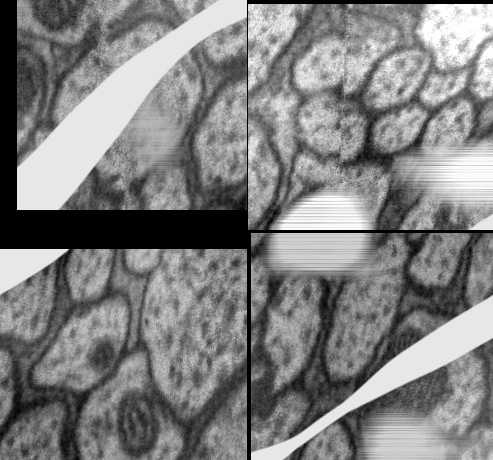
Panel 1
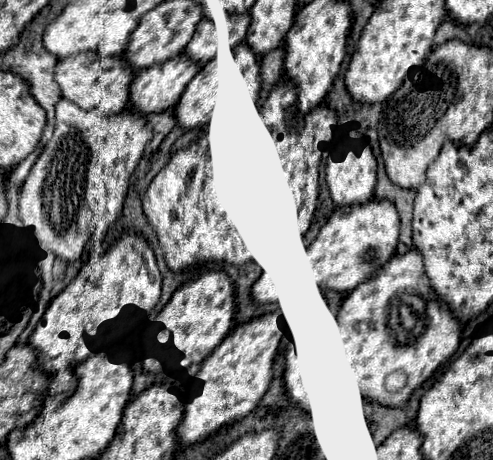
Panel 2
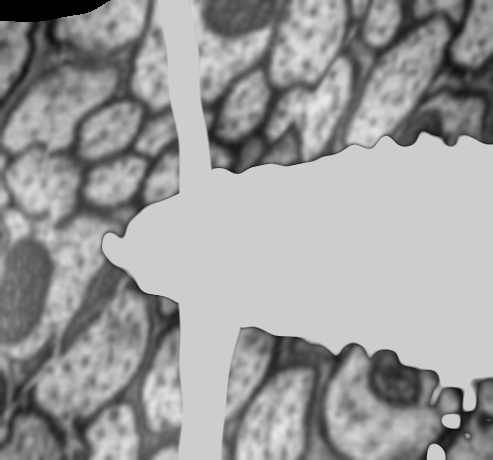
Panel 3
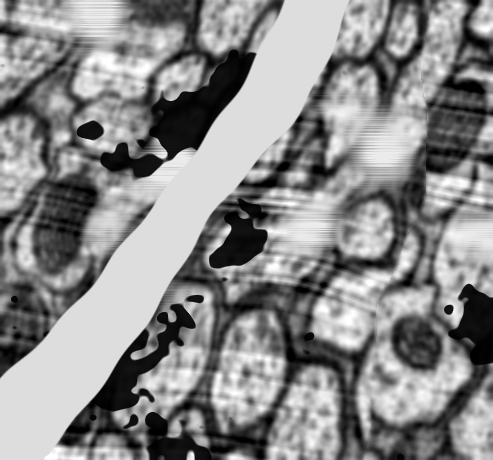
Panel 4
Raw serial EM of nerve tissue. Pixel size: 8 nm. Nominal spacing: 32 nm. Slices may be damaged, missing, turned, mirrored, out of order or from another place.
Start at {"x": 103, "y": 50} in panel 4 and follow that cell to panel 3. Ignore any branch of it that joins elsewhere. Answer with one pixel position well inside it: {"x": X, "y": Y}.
{"x": 49, "y": 113}

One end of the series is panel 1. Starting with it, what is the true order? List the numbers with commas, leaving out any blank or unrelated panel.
1, 2, 3, 4

